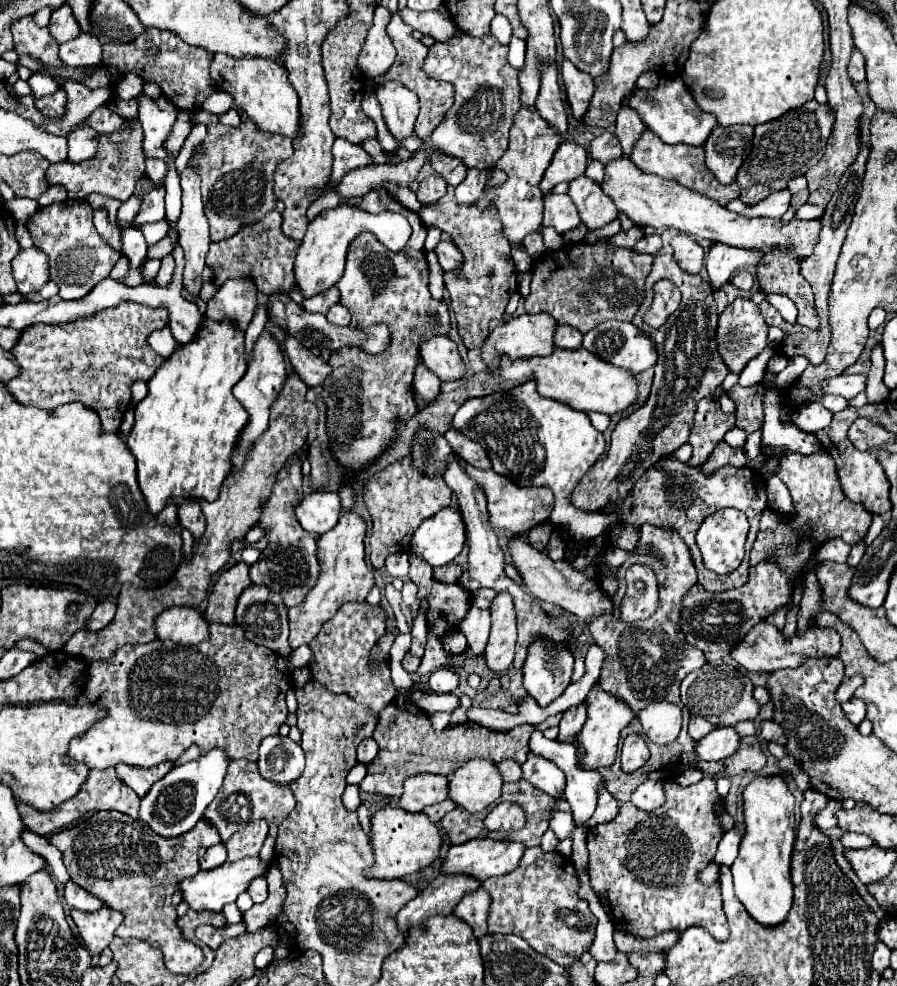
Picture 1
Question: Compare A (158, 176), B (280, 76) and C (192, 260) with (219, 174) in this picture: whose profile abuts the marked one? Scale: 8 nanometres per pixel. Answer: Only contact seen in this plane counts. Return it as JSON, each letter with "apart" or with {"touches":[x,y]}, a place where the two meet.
{"A":"apart","B":{"touches":[269,132]},"C":{"touches":[202,201]}}

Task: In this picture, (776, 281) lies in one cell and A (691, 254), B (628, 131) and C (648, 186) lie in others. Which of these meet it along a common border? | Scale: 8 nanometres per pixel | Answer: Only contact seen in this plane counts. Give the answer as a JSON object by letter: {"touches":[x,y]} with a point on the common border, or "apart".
{"A":"apart","B":"apart","C":{"touches":[776,247]}}

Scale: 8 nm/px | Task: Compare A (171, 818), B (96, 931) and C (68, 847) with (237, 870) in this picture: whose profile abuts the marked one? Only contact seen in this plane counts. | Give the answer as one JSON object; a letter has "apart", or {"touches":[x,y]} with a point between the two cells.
{"A":"apart","B":"apart","C":{"touches":[182,880]}}

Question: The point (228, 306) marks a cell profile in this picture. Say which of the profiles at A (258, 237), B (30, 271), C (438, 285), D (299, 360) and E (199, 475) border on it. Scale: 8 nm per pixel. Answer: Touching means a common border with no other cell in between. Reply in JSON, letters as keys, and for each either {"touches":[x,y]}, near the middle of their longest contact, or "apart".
{"A":{"touches":[242,277]},"B":"apart","C":"apart","D":"apart","E":{"touches":[224,320]}}

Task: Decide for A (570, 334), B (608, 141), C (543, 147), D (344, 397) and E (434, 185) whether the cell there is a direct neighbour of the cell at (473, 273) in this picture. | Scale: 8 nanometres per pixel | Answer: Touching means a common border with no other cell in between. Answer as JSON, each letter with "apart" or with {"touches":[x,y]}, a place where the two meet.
{"A":"apart","B":"apart","C":{"touches":[499,220]},"D":{"touches":[421,220]},"E":{"touches":[430,203]}}

